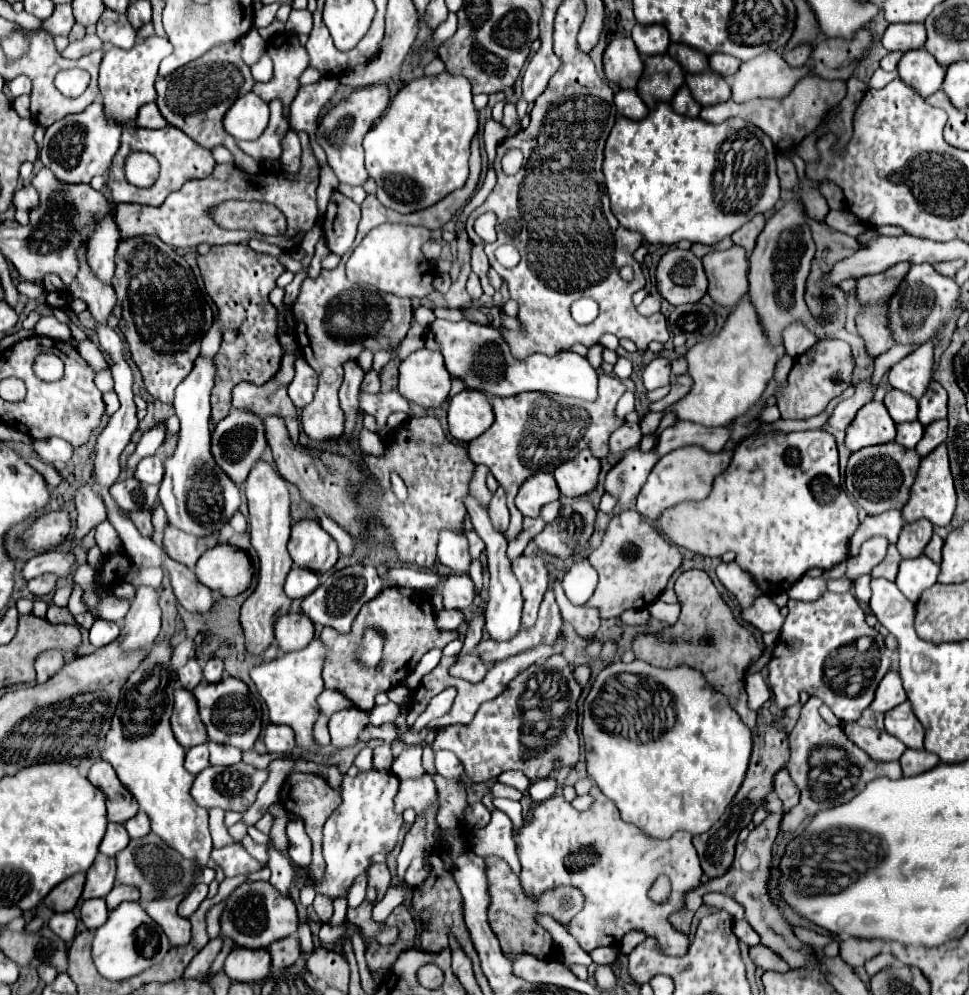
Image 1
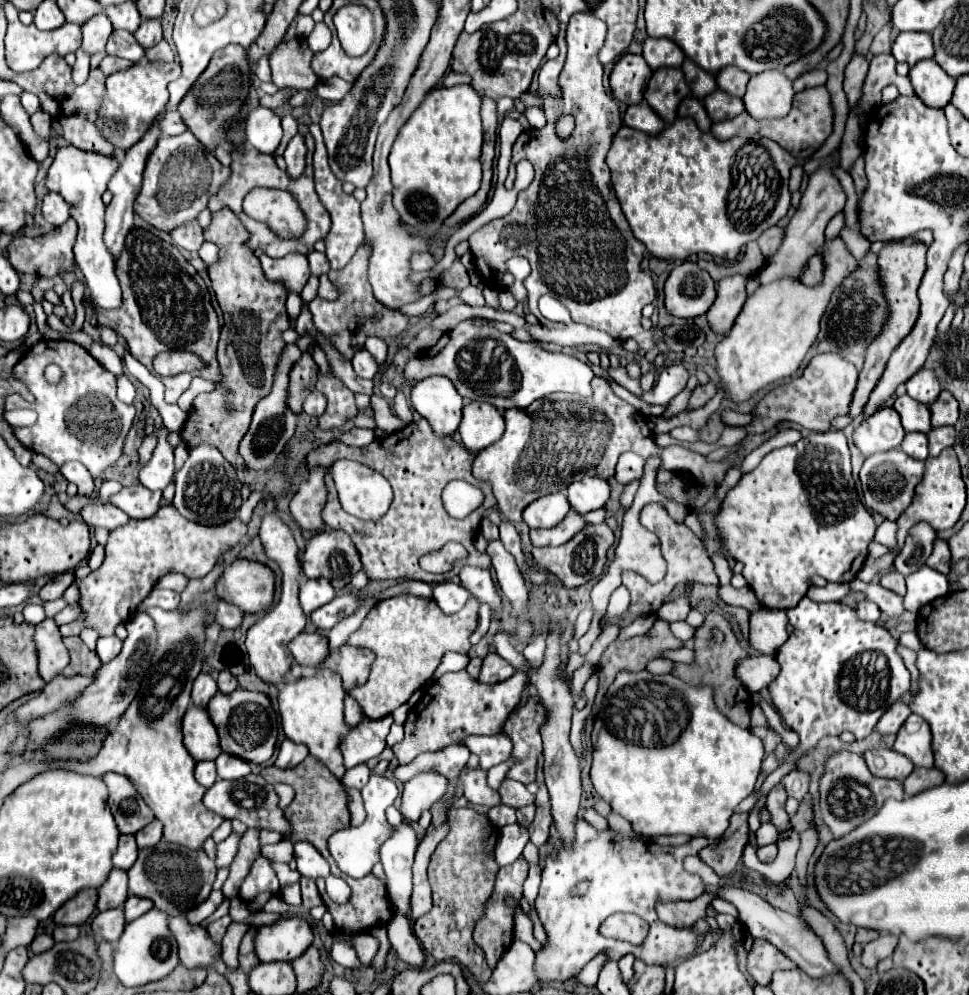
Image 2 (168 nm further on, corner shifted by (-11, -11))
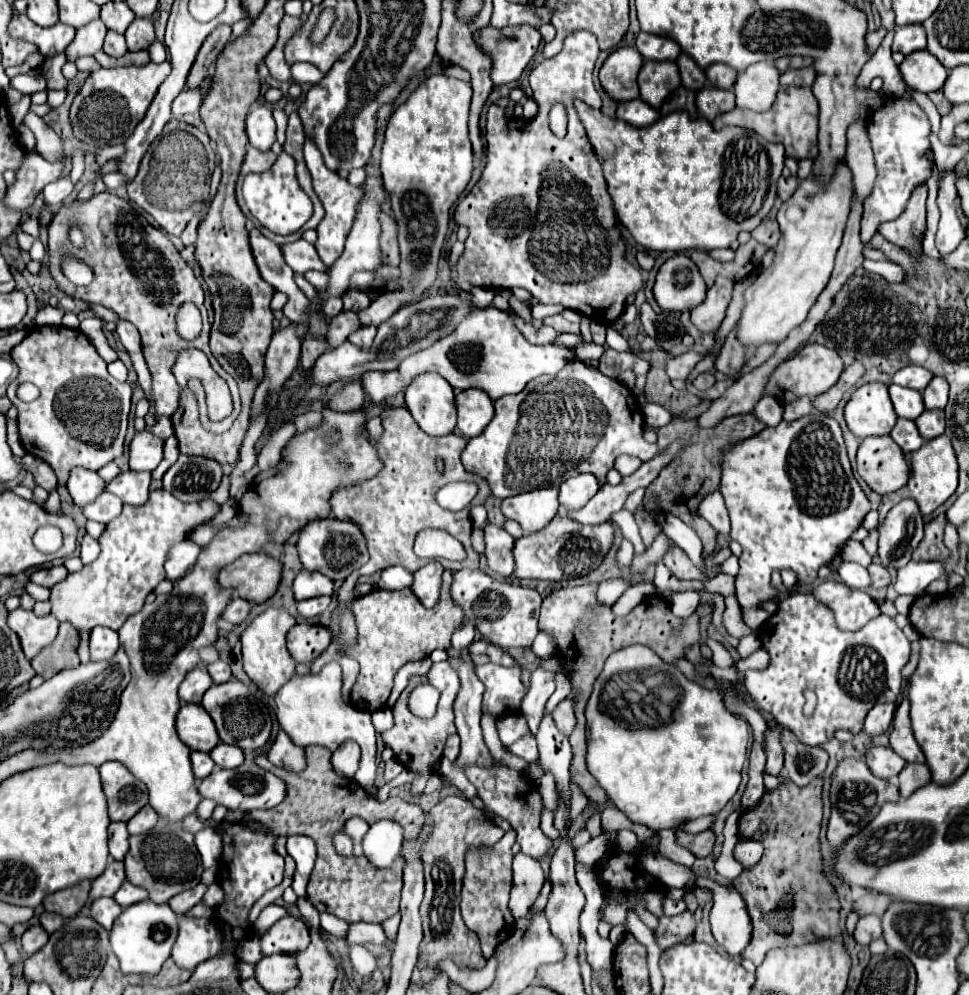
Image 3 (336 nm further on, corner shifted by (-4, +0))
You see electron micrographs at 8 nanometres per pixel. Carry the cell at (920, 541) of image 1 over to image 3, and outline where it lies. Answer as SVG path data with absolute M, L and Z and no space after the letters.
M904 499L890 509L880 529L878 555L884 567L904 567L924 535L922 513L912 499Z

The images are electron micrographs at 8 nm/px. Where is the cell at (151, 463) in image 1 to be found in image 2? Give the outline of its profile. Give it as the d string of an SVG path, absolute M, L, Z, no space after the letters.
M161 426L157 432L157 440L159 440L157 448L153 450L151 460L139 470L139 480L149 490L165 490L165 486L173 480L173 474L175 474L173 448L167 442L167 434L169 430Z

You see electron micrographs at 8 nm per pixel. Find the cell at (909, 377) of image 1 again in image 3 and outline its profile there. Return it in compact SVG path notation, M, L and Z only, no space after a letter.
M908 365L904 369L900 369L894 375L894 383L900 387L908 387L908 389L916 389L916 391L924 391L926 385L932 381L932 373L928 369L922 369L918 365Z

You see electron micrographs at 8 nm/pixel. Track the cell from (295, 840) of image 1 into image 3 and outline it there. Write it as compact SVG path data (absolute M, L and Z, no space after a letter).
M292 835L292 837L288 837L286 849L288 849L288 855L296 861L292 889L298 897L306 897L306 883L308 883L308 877L314 869L314 861L316 861L316 845L310 837Z

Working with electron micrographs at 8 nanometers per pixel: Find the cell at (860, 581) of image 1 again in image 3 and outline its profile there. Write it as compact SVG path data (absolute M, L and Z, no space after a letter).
M822 581L814 587L812 591L822 603L830 605L830 609L834 611L836 615L836 625L844 631L856 631L860 629L862 625L866 625L870 619L874 619L876 615L880 615L880 609L876 605L876 601L866 593L866 591L856 591L856 589L850 589L838 581Z

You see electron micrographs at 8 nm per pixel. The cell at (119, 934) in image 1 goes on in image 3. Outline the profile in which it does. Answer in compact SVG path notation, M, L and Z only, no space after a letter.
M150 899L140 901L128 909L124 909L114 921L112 931L110 931L110 943L112 951L120 961L122 973L146 973L146 975L156 975L164 961L170 957L170 949L176 941L178 935L178 923L176 923L176 913L170 909L170 905L158 905Z

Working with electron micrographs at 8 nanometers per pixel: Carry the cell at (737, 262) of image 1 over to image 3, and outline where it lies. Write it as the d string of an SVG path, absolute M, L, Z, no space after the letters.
M718 277L718 281L708 289L706 299L692 309L692 323L702 331L702 333L714 333L722 319L726 317L726 307L732 299L734 291L734 281L728 277Z

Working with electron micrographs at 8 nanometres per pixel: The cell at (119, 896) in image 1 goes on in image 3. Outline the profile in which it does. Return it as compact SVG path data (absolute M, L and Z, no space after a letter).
M124 881L124 883L122 883L122 887L116 891L114 899L118 901L118 905L120 905L122 909L126 909L126 907L130 907L130 905L138 903L138 901L148 899L148 893L146 893L146 889L136 887L136 885L130 885L128 881Z

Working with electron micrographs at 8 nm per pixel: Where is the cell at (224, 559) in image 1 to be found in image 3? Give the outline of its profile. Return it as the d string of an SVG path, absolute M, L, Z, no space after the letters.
M248 553L222 567L218 583L250 603L264 603L276 593L280 563L266 553Z

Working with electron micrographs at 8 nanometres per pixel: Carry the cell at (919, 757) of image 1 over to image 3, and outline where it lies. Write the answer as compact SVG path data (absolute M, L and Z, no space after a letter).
M908 763L908 765L900 771L898 779L900 779L900 797L908 797L908 795L912 795L916 789L920 789L922 785L930 783L932 773L930 773L928 765L924 765L924 763Z

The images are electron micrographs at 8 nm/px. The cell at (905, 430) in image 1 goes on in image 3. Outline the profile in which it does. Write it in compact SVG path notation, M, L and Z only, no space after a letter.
M898 419L890 437L902 447L904 453L912 453L924 445L924 439L918 433L918 427L910 419Z

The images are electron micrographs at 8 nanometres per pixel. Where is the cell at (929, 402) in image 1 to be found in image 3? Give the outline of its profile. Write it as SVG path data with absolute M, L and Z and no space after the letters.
M934 377L922 393L926 409L944 409L948 403L948 383L942 377Z

